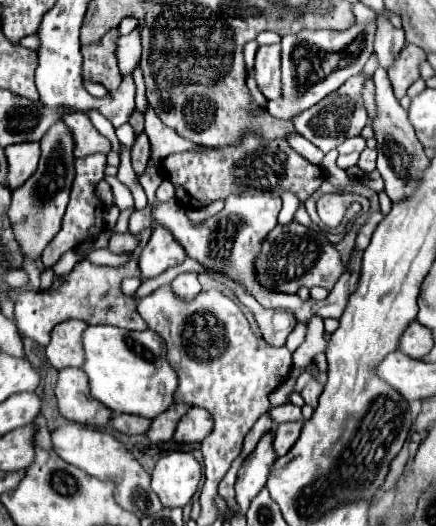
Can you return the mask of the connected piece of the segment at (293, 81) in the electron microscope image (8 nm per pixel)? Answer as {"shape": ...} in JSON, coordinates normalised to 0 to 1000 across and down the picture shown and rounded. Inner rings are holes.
{"shape":[[[865,42],[814,46],[800,57],[722,57],[649,68],[644,76],[644,114],[649,114],[649,183],[640,190],[612,194],[617,217],[631,224],[667,228],[709,202],[741,190],[764,171],[782,167],[805,144],[828,141],[837,118],[856,103],[856,72],[865,61]]]}

